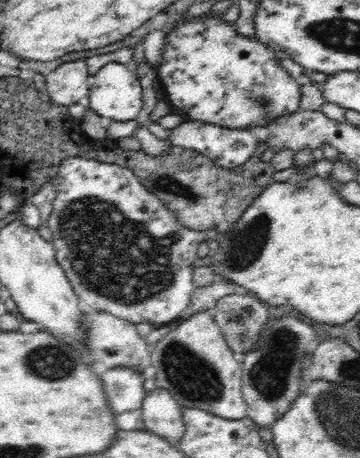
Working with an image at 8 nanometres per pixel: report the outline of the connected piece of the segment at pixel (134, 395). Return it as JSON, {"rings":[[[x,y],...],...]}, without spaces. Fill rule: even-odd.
{"rings":[[[116,366],[101,375],[116,413],[128,412],[142,406],[146,392],[144,380],[149,373],[150,371],[143,371],[138,366]]]}

